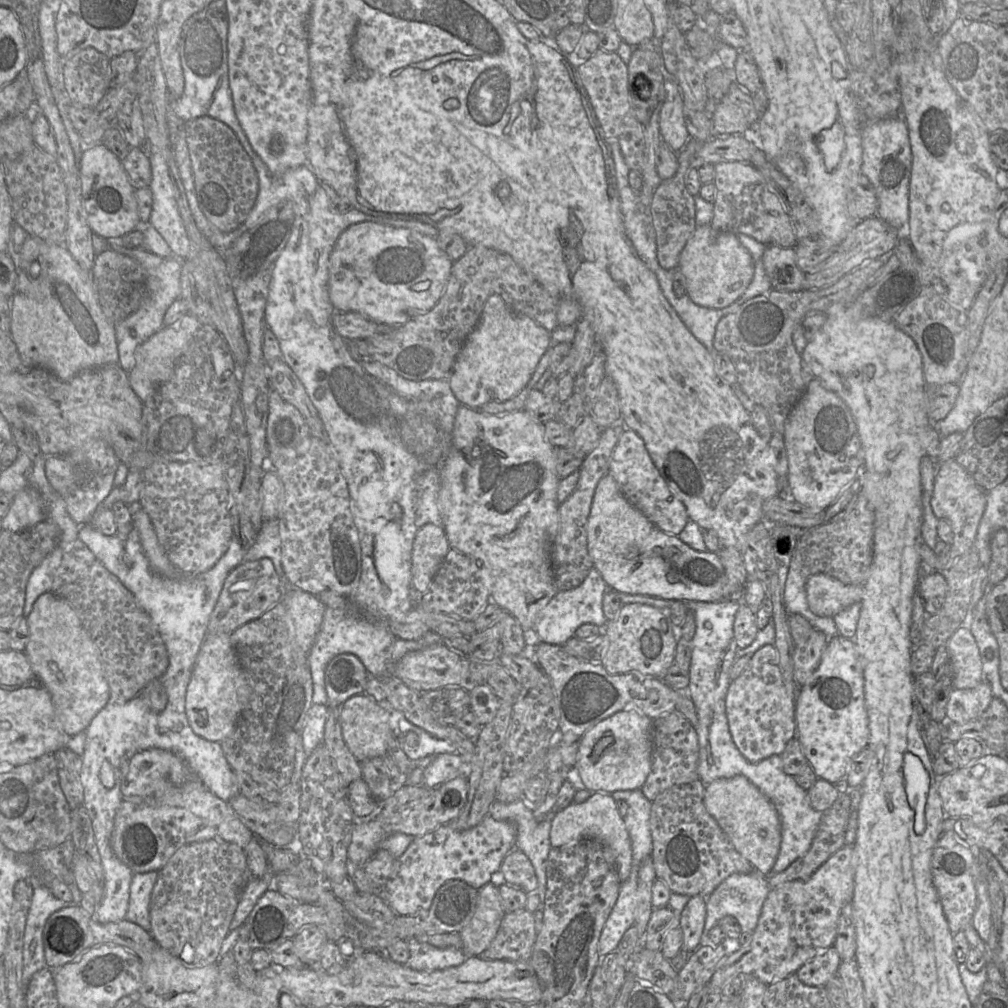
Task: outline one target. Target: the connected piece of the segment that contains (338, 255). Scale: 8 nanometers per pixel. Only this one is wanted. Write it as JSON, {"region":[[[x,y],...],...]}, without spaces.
{"region":[[[377,216],[340,234],[329,259],[329,298],[336,311],[358,312],[376,323],[402,325],[435,306],[446,288],[453,261],[439,247],[437,237],[409,229],[407,224]]]}

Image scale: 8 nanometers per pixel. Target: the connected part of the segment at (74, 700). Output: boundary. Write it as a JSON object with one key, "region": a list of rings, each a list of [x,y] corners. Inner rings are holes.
{"region":[[[52,591],[37,598],[27,622],[29,641],[25,654],[51,696],[60,728],[72,737],[85,731],[110,699],[99,649],[72,606]]]}

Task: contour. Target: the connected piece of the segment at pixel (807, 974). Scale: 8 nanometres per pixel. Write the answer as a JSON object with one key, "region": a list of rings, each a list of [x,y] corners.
{"region":[[[831,946],[805,963],[795,974],[808,986],[825,987],[831,978],[837,976],[841,962],[838,952]]]}

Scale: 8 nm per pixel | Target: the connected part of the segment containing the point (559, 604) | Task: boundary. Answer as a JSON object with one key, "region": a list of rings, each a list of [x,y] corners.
{"region":[[[594,567],[590,570],[585,580],[576,588],[558,591],[549,603],[541,610],[534,624],[540,642],[551,645],[563,645],[570,638],[576,637],[579,626],[585,623],[595,624],[605,628],[607,619],[603,612],[603,597],[608,586],[603,577]]]}

